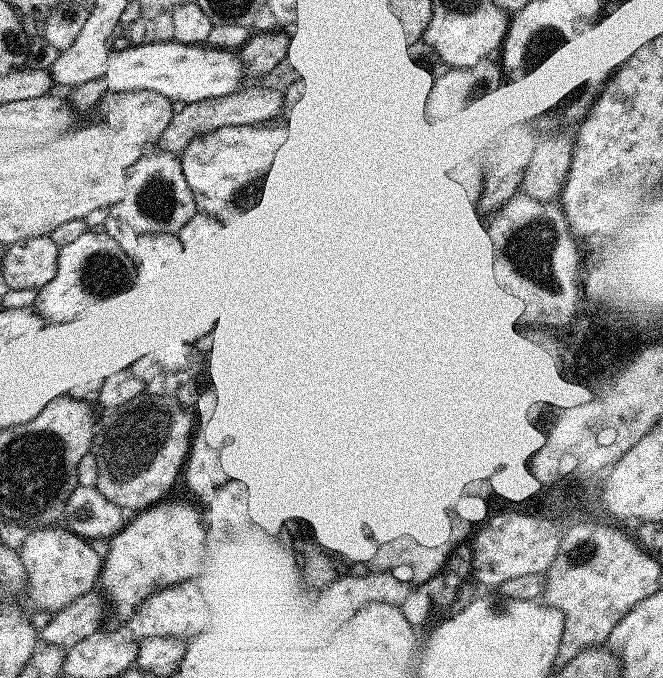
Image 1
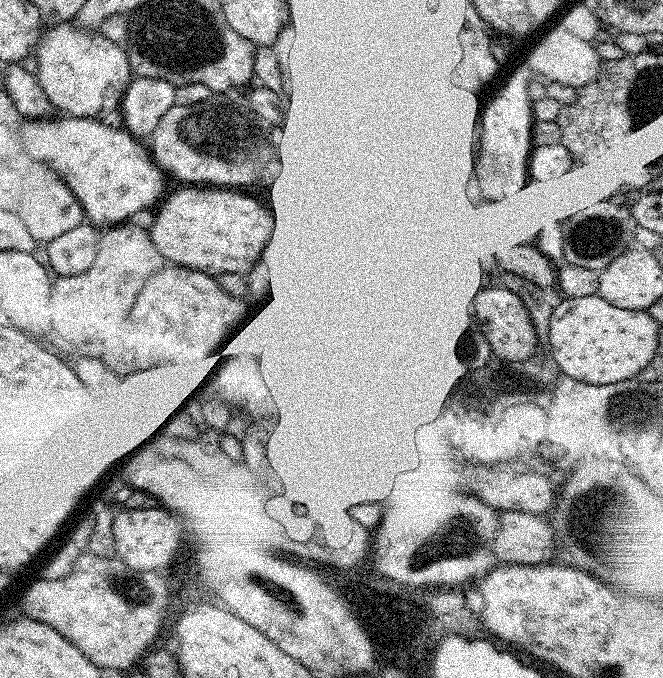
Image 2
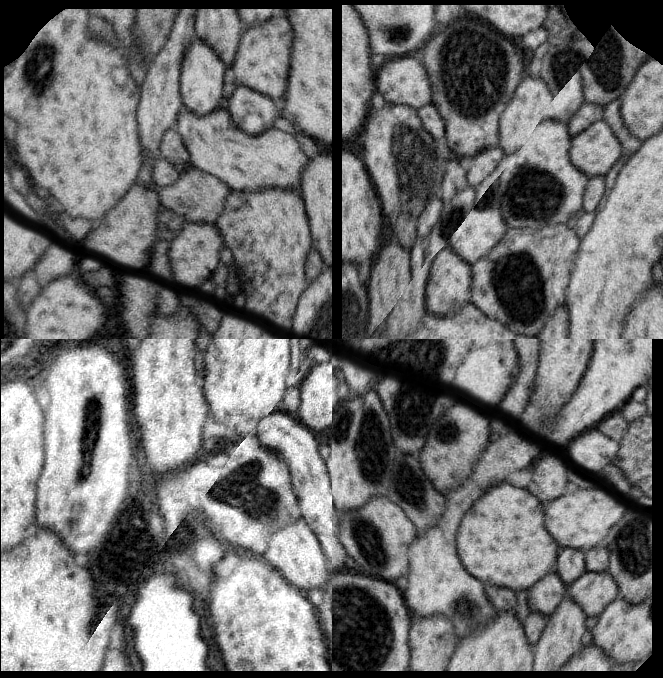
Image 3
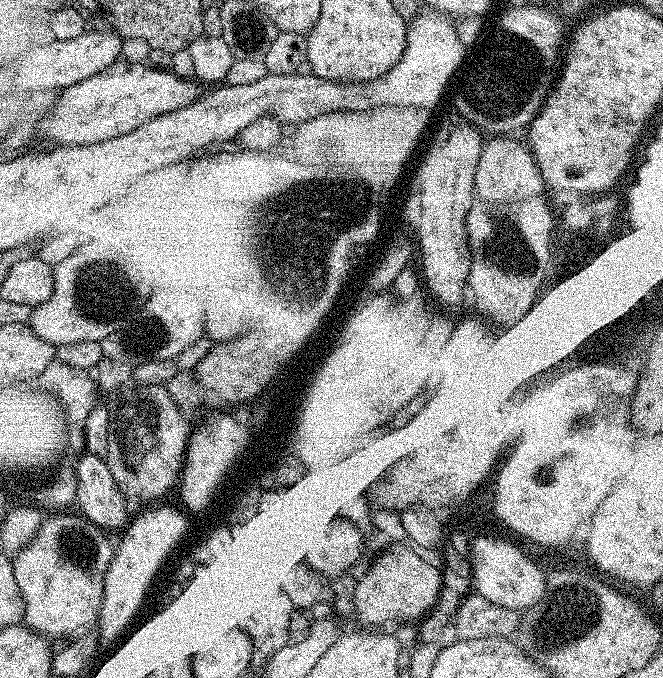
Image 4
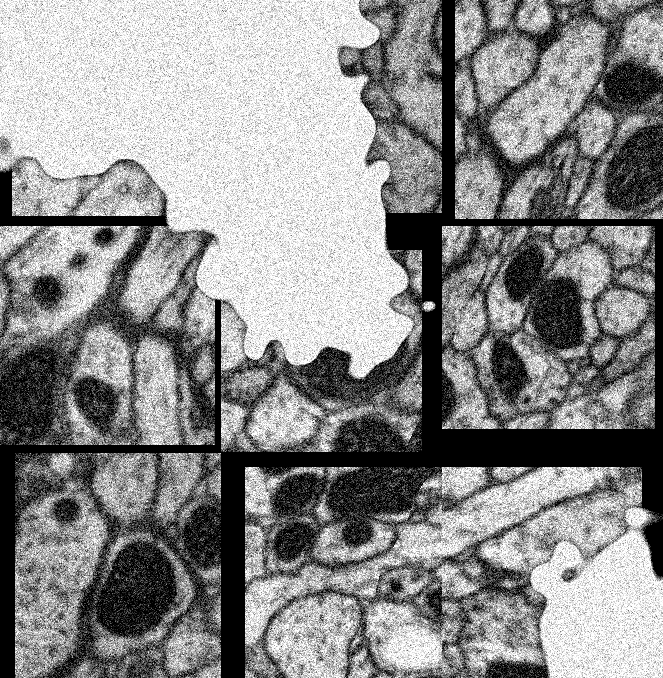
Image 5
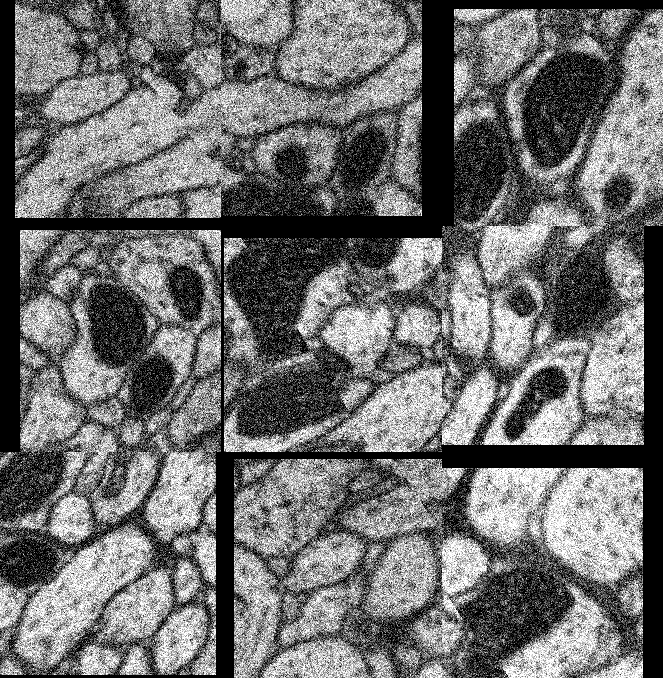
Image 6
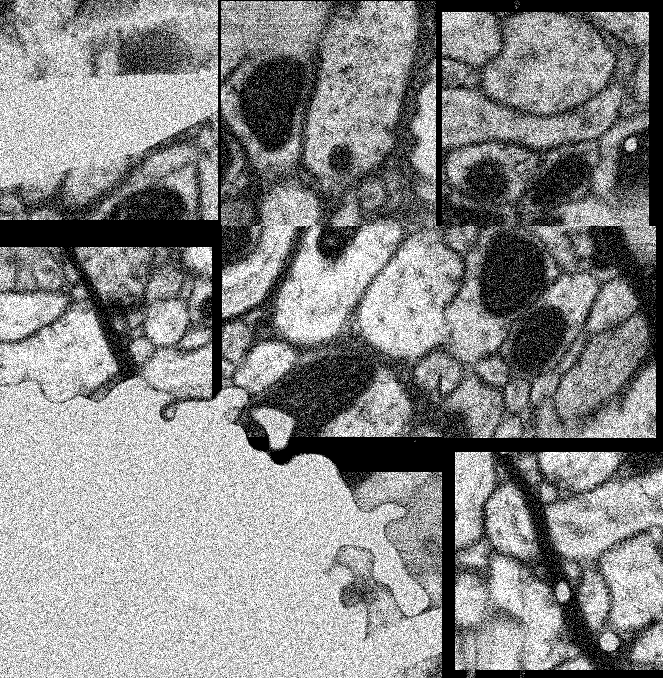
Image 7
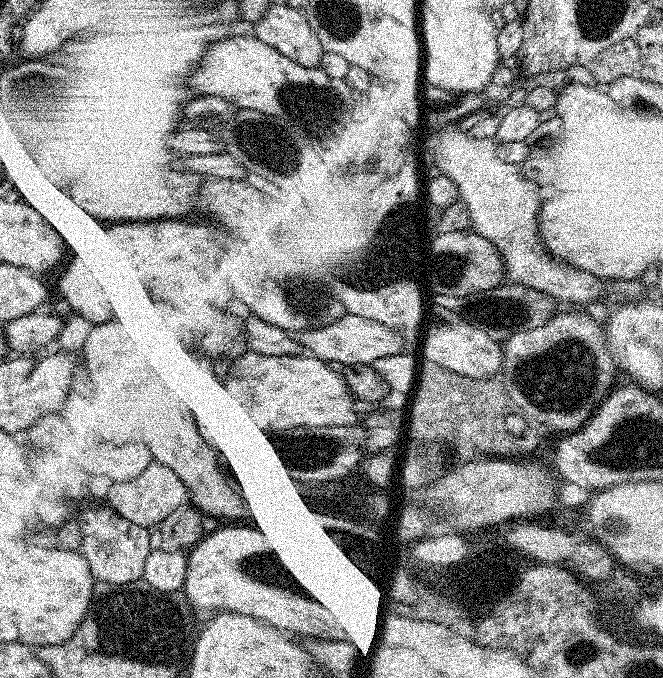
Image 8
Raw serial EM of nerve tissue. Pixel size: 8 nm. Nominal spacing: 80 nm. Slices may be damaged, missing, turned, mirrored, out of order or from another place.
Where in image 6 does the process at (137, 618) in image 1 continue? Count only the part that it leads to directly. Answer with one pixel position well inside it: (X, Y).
(133, 614)

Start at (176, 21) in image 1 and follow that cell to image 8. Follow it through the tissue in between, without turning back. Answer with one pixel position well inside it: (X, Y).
(520, 124)

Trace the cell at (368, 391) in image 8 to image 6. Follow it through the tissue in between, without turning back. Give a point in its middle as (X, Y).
(405, 356)

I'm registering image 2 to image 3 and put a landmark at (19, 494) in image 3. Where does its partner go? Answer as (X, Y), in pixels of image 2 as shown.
(279, 675)

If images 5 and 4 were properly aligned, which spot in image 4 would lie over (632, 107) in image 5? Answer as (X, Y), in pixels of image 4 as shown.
(65, 525)

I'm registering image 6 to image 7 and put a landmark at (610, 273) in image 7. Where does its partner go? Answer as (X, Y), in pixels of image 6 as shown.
(200, 332)

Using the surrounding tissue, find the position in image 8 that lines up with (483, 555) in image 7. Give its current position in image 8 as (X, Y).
(87, 327)

